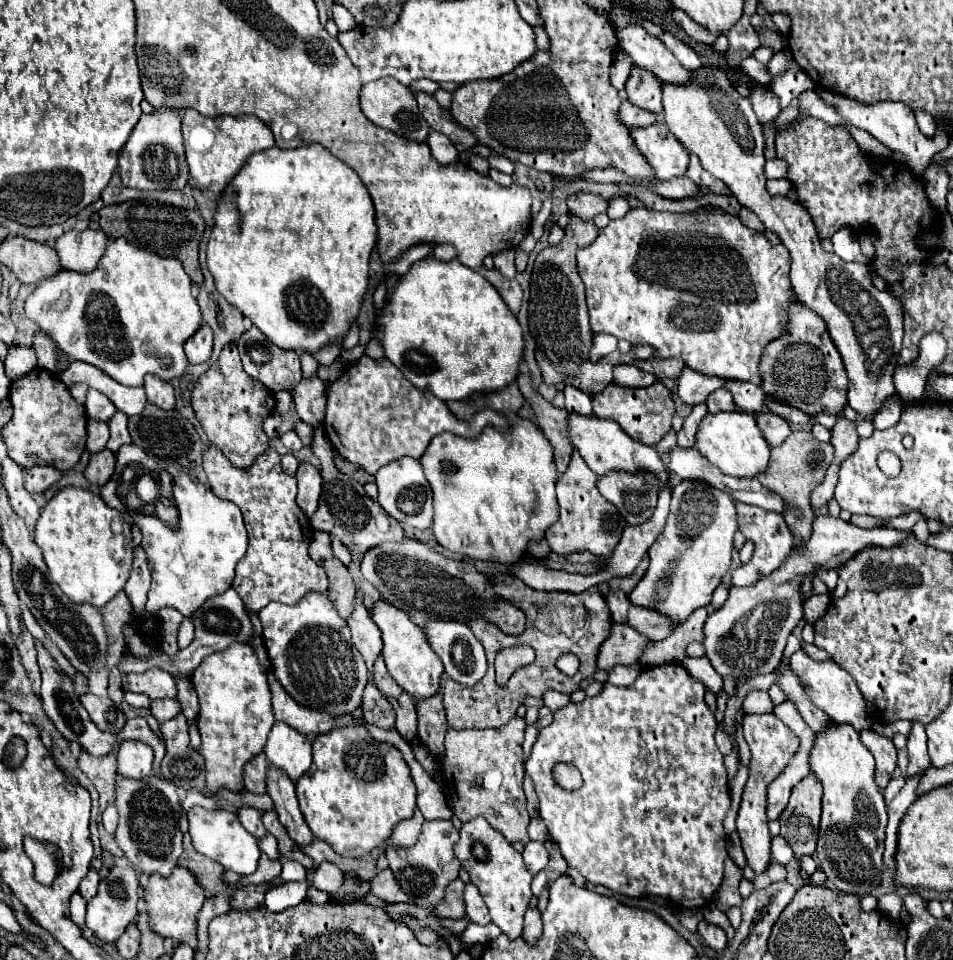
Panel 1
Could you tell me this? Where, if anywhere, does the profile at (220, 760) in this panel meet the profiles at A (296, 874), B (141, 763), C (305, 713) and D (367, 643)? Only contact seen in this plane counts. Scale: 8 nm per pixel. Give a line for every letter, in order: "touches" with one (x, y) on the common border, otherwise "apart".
A: apart
B: apart
C: touches (270, 695)
D: apart

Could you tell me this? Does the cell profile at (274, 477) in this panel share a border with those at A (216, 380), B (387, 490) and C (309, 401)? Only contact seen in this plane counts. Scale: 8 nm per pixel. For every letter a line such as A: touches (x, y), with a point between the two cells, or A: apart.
A: touches (233, 464)
B: apart
C: apart

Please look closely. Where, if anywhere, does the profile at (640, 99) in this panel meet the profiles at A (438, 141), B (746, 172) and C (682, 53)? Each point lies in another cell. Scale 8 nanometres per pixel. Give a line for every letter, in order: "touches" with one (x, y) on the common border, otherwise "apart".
A: apart
B: touches (661, 100)
C: apart

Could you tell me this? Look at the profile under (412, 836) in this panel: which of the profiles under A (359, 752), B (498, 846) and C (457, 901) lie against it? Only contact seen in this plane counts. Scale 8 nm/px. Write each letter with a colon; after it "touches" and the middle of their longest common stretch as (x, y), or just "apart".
A: touches (397, 825)
B: apart
C: apart

